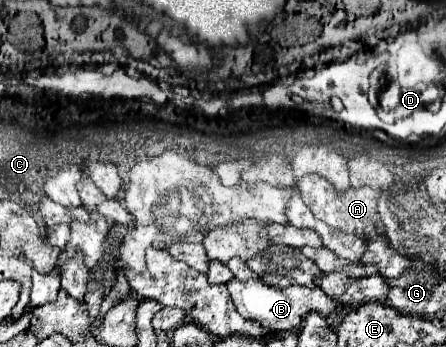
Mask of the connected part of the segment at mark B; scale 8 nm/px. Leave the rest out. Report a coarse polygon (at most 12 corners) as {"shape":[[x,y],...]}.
{"shape":[[232,279],[236,311],[268,331],[292,331],[338,301],[322,289]]}

